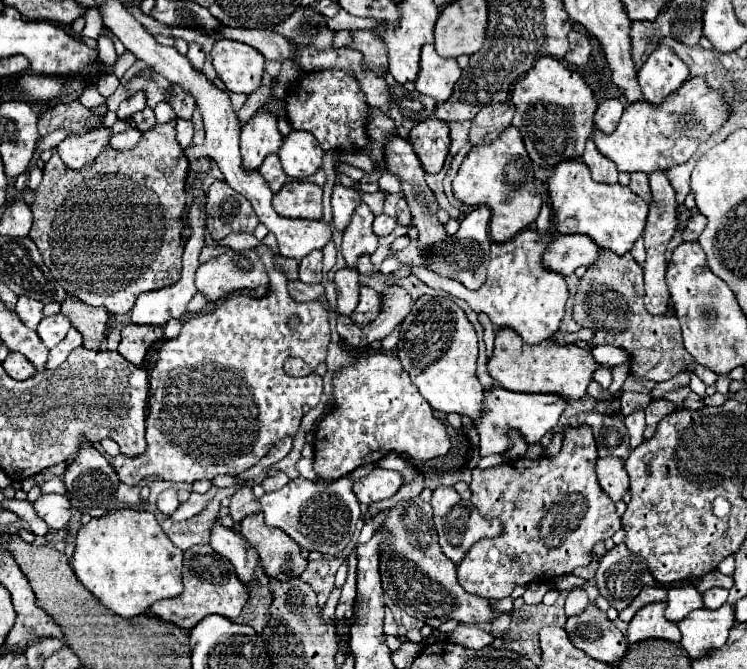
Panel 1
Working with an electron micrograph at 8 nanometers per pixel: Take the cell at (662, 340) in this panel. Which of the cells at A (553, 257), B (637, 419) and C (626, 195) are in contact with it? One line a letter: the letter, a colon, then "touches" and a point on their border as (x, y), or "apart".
A: touches (596, 259)
B: apart
C: touches (614, 252)

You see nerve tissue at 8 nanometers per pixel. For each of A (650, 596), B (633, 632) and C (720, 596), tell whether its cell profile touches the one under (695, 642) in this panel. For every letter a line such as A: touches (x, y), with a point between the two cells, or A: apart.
A: apart
B: touches (679, 631)
C: touches (715, 608)

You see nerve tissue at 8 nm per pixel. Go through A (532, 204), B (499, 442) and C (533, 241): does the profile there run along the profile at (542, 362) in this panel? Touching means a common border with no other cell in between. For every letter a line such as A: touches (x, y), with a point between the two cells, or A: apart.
A: apart
B: touches (530, 392)
C: touches (521, 338)

